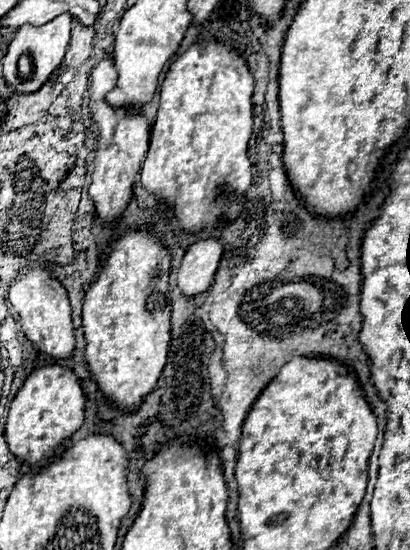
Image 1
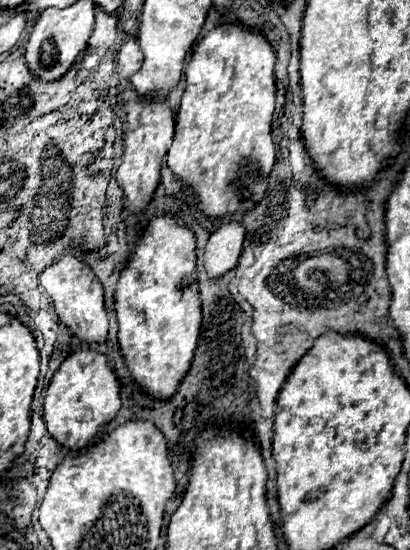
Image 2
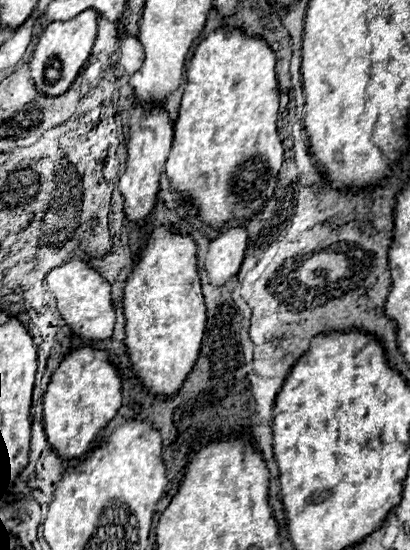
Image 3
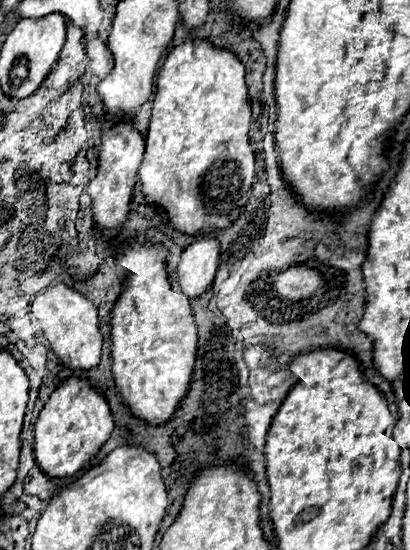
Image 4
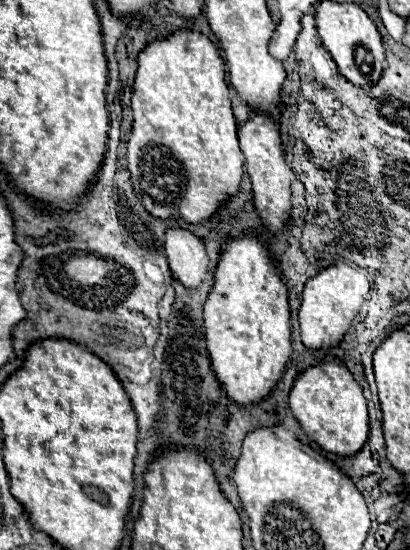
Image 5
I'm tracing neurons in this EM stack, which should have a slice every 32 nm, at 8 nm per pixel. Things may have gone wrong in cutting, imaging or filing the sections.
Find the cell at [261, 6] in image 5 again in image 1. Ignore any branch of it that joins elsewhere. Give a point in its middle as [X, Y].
[150, 33]

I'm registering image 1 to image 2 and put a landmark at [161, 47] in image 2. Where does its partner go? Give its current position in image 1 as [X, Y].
[138, 63]

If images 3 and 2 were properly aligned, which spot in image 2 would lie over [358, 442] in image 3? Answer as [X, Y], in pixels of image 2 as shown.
[355, 442]

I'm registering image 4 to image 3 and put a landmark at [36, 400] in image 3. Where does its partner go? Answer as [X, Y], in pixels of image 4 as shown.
[27, 426]

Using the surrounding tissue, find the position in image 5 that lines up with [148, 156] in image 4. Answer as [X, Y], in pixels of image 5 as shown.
[234, 143]

